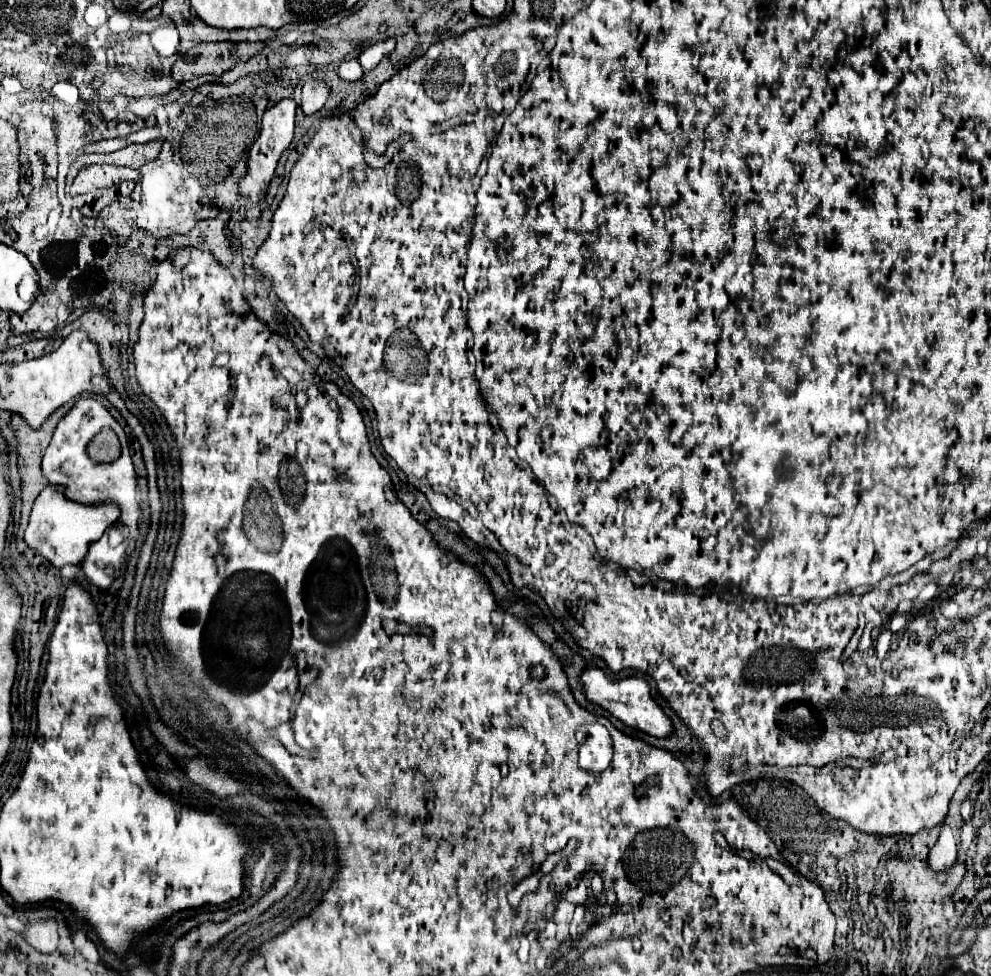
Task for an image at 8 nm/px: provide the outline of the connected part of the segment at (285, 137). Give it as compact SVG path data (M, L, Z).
M285 98L265 110L259 138L255 140L255 144L251 146L249 156L247 156L247 170L239 178L239 196L241 198L249 198L251 204L259 204L267 196L269 182L273 178L277 162L293 140L293 128L295 128L295 102L293 102L293 98Z

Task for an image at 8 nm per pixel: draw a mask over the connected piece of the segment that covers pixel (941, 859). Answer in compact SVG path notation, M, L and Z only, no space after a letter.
M945 824L945 830L941 830L937 844L929 852L927 866L933 872L947 872L957 860L957 842L951 828Z

